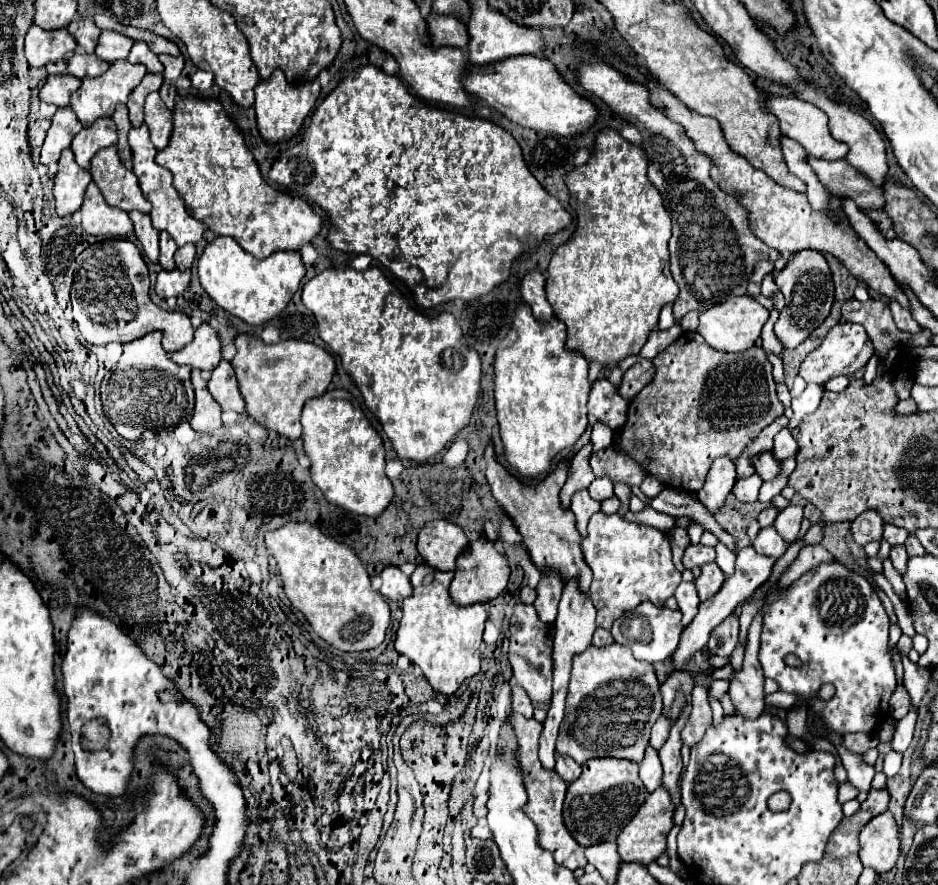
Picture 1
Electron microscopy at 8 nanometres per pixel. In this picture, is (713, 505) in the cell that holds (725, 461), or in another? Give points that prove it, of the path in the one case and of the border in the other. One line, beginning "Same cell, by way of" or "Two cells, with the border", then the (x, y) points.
Same cell, by way of (723, 475)

